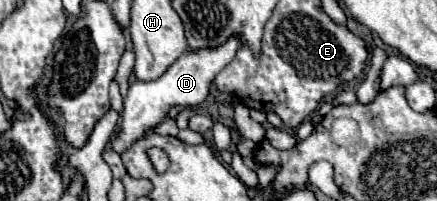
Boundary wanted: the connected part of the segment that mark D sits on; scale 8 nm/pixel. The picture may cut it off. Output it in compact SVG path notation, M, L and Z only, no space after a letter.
M236 37L228 39L228 43L224 43L218 49L204 49L198 53L186 53L182 55L160 79L156 81L134 81L128 89L128 95L124 97L124 111L122 111L122 123L120 129L116 133L116 137L112 139L112 151L116 153L124 153L128 151L146 131L154 129L158 123L164 121L164 117L168 115L170 107L182 105L182 107L194 107L198 103L202 103L208 97L208 89L212 85L214 75L224 69L236 55L240 47L240 41Z

